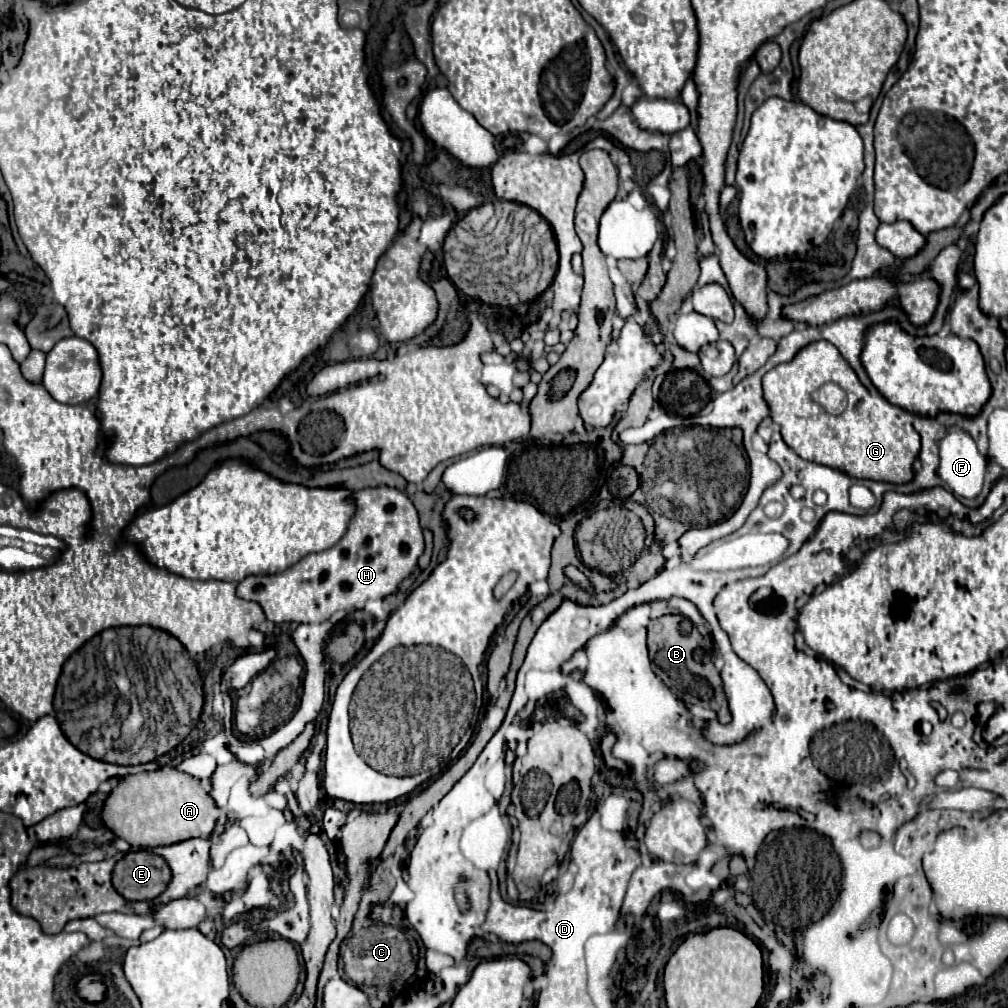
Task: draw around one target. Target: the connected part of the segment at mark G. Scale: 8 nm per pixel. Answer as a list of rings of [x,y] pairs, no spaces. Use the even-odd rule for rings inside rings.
[[[812,342],[792,362],[772,368],[764,376],[764,400],[770,418],[782,426],[784,442],[800,458],[836,468],[852,478],[892,484],[912,480],[912,464],[920,452],[920,436],[912,428],[912,414],[892,406],[888,400],[874,398],[830,342]],[[826,382],[836,382],[848,394],[846,410],[834,420],[810,400],[810,394]]]

